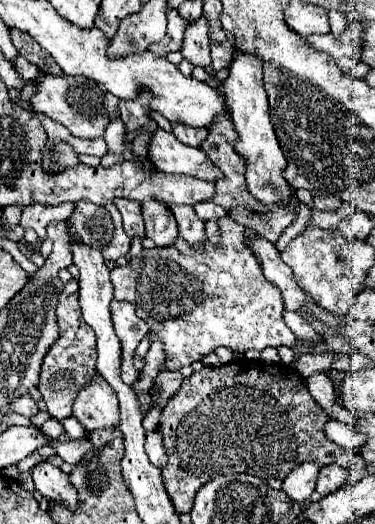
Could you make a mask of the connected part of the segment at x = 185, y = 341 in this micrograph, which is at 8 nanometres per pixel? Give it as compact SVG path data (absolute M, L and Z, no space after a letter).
M225 216L219 224L221 242L213 244L209 240L199 244L199 248L187 244L181 236L171 248L151 248L143 250L141 256L129 258L125 266L117 266L111 270L111 282L115 286L115 298L133 302L137 314L143 314L143 320L149 324L149 330L159 336L165 344L165 362L167 370L181 370L189 366L193 360L213 352L213 348L225 346L235 352L245 350L265 350L269 346L295 346L295 334L283 322L283 300L277 290L263 276L263 268L259 260L255 260L255 252L247 248L247 236L257 236L255 230L237 224L233 218Z

